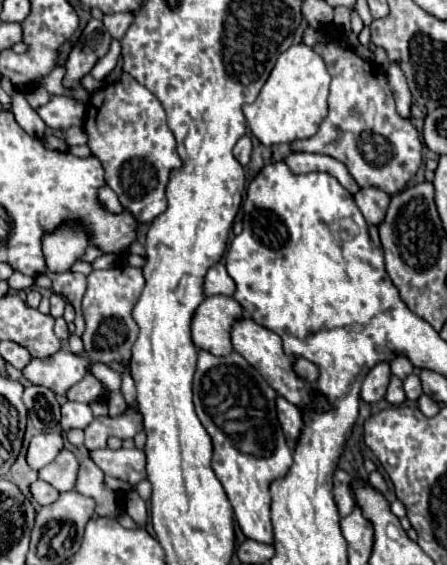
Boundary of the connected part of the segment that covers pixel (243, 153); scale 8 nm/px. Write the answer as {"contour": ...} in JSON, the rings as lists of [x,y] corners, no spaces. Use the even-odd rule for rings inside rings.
{"contour":[[[247,135],[241,137],[241,139],[237,141],[233,153],[235,153],[235,159],[237,159],[241,165],[247,165],[247,163],[249,163],[249,157],[251,157],[251,139],[249,139]]]}

